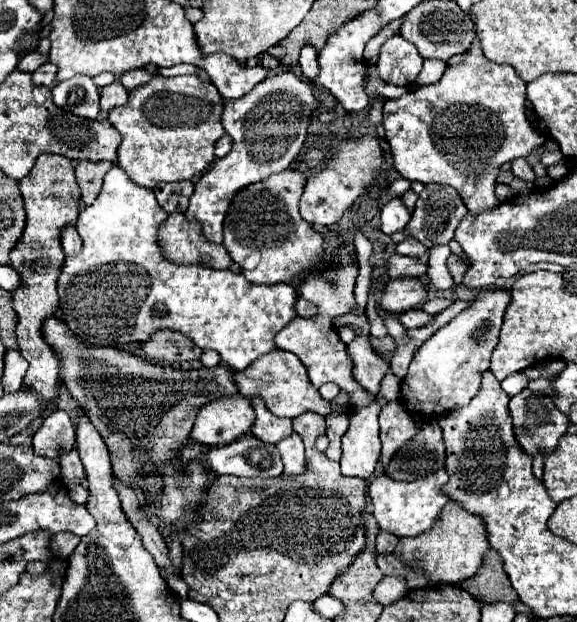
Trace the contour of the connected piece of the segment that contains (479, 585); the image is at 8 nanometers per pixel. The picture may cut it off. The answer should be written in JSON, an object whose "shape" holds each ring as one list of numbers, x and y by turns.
{"shape":[[488,551,480,571,474,577,470,577,468,581,462,581,460,587,464,587,470,595,480,595,480,599,484,599,484,603,496,603,496,601,514,603,514,601,518,601,518,595,512,589,510,579,504,573,502,559,496,551]]}

